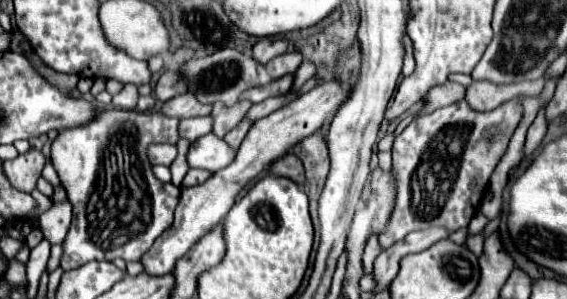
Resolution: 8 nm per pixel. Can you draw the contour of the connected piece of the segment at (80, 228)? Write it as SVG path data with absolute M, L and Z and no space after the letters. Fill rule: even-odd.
M101 109L95 119L79 127L61 129L51 147L51 161L59 173L63 187L67 189L67 199L73 205L73 227L63 241L63 259L61 267L65 271L77 269L89 261L113 261L117 257L125 261L139 261L141 255L153 245L153 241L173 223L173 213L179 203L181 189L169 183L161 183L153 171L151 161L147 159L147 149L153 143L177 143L177 125L179 119L171 119L159 113L139 113L123 109ZM115 139L127 139L129 147L111 147Z

